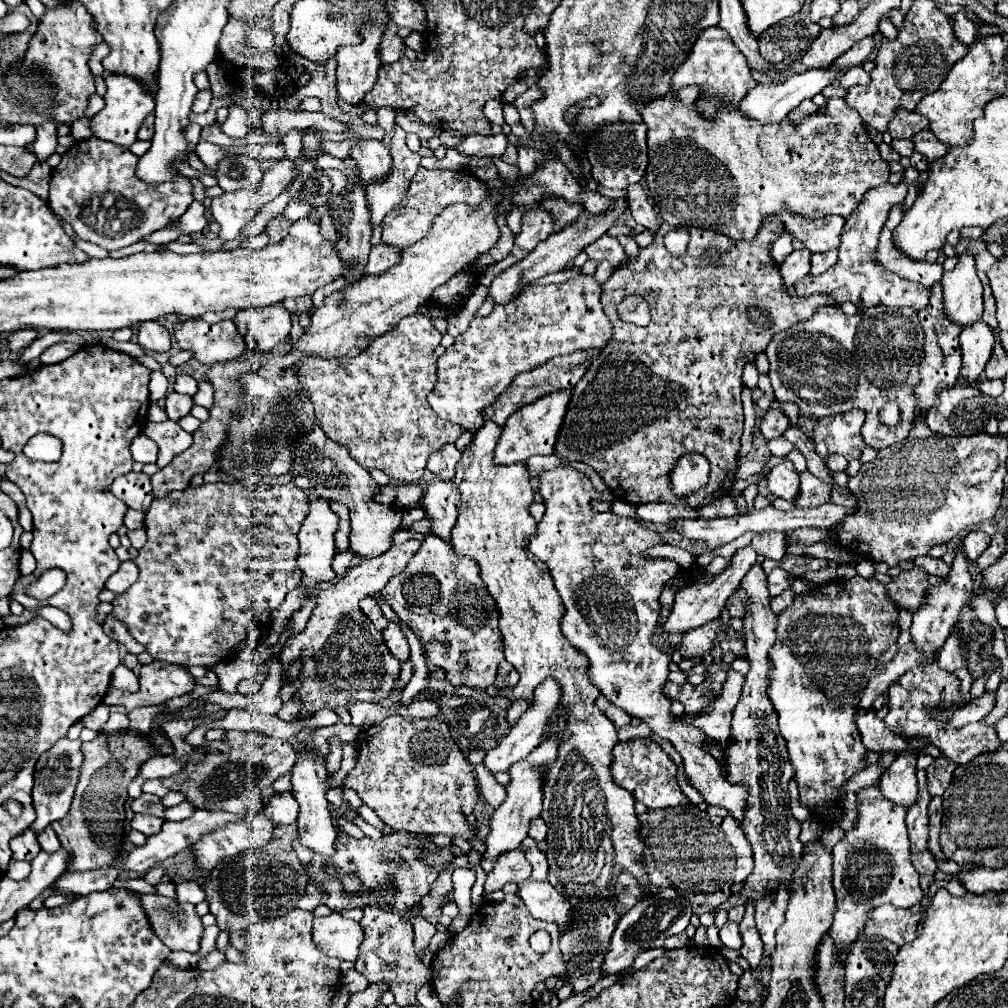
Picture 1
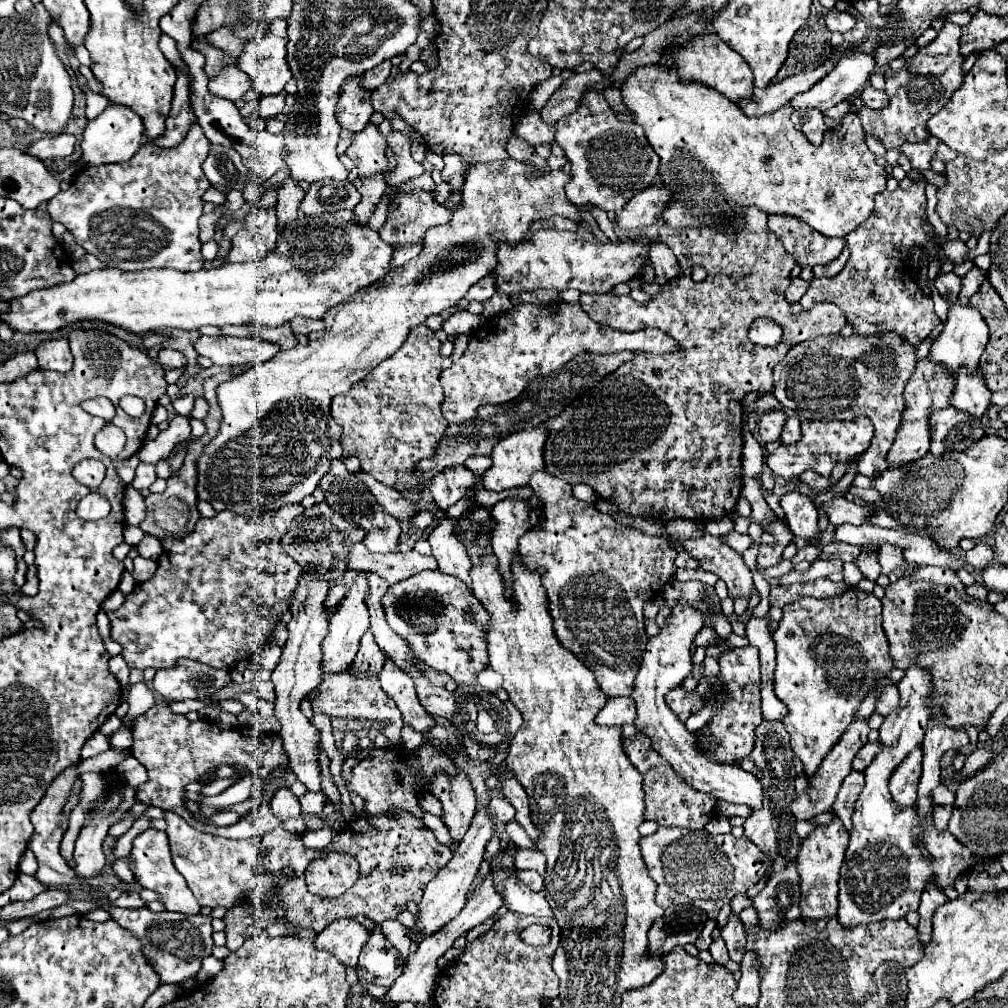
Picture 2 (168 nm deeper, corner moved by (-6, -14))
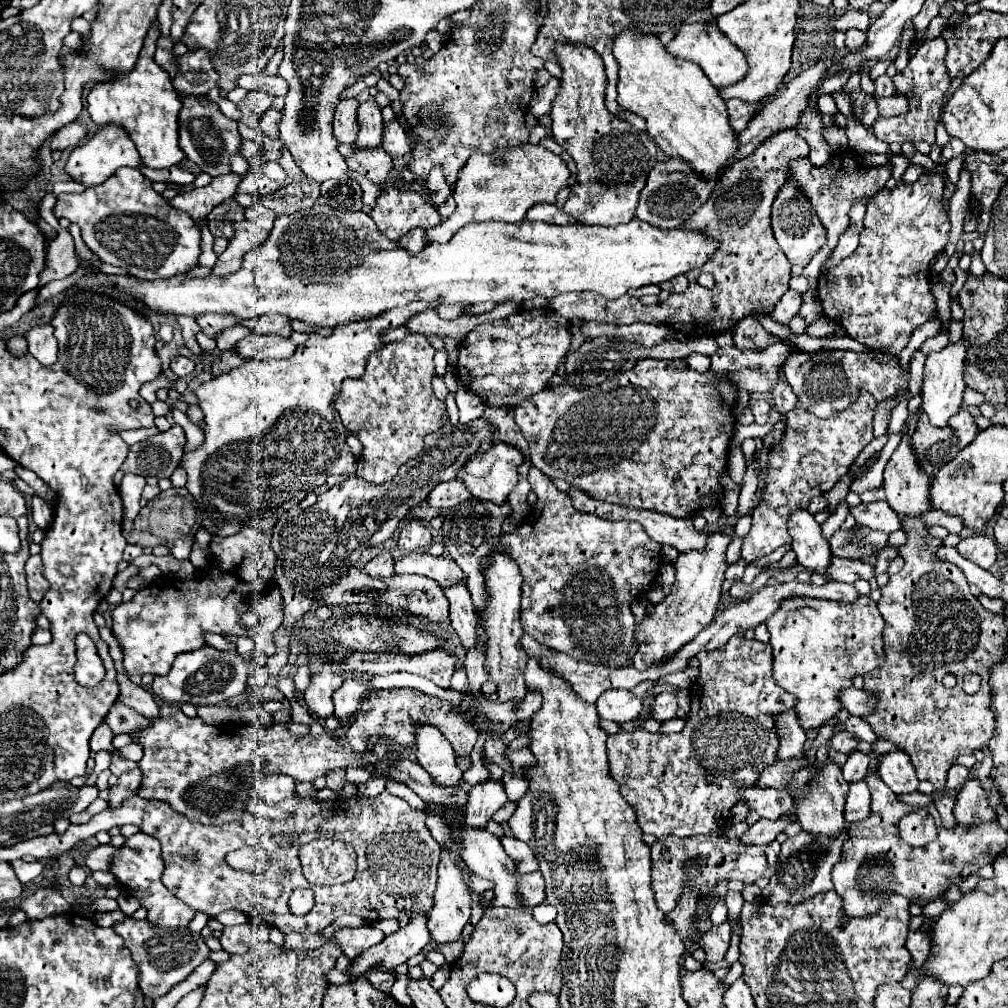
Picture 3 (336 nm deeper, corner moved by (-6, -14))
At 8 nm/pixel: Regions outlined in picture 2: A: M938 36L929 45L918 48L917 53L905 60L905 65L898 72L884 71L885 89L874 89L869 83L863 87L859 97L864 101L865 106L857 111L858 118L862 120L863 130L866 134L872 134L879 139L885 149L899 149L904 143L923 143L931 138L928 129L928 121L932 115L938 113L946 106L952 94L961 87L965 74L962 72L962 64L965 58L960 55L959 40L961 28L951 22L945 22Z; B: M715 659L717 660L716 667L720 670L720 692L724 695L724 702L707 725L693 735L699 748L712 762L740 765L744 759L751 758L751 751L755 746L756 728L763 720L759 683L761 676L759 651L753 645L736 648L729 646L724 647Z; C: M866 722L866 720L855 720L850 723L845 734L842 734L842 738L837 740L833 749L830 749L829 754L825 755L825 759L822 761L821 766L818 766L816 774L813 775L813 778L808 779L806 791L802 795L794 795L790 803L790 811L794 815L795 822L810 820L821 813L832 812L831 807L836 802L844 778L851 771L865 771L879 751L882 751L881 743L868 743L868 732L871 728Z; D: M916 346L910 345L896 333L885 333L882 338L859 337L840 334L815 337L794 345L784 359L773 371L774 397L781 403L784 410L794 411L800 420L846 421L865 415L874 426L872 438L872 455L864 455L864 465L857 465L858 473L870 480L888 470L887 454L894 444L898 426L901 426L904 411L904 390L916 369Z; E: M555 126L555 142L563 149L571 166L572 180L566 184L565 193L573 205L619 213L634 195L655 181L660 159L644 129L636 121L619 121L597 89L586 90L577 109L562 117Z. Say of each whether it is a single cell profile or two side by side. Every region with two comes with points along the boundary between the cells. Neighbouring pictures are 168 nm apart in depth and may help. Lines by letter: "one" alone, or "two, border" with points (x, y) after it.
A: two, border (884, 90), (888, 97), (888, 102), (883, 108), (874, 109), (865, 106)
B: one
C: two, border (867, 741), (857, 751), (852, 760), (851, 768), (853, 770)
D: one
E: one

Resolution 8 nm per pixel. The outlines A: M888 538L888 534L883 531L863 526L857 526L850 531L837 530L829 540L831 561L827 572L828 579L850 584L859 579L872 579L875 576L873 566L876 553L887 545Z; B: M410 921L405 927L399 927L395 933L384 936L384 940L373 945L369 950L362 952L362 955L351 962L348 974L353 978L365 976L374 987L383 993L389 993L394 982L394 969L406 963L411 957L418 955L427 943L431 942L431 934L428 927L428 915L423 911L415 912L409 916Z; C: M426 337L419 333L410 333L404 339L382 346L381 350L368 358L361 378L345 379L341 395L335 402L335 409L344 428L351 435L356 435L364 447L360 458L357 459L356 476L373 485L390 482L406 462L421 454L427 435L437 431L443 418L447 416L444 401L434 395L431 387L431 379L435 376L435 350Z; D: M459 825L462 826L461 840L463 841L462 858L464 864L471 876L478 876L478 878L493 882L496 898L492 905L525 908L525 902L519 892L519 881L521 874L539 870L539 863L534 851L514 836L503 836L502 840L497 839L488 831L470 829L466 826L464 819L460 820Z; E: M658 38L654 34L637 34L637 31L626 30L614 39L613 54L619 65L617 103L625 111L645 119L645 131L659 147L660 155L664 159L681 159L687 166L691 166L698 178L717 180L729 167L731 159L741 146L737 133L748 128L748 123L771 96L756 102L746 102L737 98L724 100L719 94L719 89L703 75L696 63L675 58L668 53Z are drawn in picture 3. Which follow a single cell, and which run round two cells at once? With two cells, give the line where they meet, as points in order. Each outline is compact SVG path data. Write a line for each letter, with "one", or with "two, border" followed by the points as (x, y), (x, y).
A: two, border (831, 556), (866, 560), (873, 563)
B: two, border (392, 971), (377, 966), (371, 968), (364, 975)
C: one
D: two, border (501, 840), (500, 842), (505, 852), (521, 873)
E: two, border (726, 100), (725, 106), (729, 124), (737, 132)

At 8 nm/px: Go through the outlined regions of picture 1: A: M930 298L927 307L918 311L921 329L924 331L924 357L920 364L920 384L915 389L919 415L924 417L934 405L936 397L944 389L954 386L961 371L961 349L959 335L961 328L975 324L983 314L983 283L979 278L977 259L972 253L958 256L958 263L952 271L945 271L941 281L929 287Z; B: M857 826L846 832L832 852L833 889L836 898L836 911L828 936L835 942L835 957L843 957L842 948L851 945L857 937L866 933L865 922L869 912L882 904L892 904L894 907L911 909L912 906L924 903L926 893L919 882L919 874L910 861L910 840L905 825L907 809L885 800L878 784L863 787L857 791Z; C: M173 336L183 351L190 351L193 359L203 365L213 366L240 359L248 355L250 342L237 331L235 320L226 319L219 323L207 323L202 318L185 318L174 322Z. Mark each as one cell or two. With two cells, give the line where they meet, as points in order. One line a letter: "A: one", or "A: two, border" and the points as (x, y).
A: two, border (941, 281), (943, 311), (961, 327)
B: one
C: one

